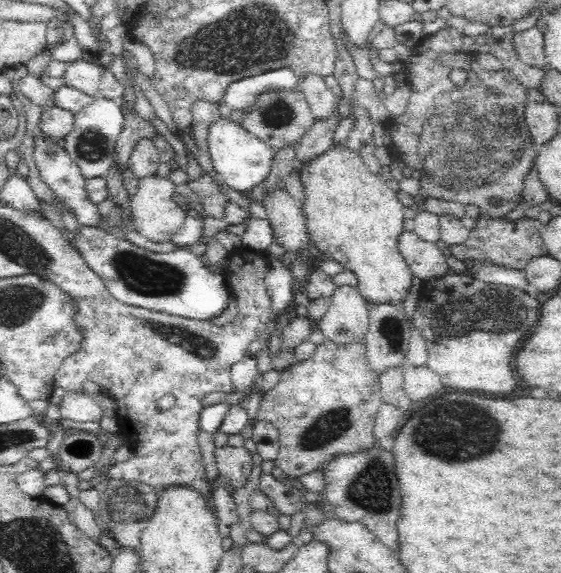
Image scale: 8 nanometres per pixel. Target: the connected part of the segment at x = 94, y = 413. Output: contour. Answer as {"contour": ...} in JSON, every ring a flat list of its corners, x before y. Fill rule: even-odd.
{"contour":[[74,391,67,393,58,406,61,417,74,422,96,422,100,425,100,421,105,417,100,402,88,394]]}

